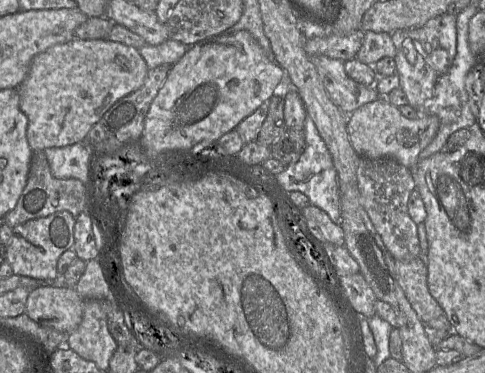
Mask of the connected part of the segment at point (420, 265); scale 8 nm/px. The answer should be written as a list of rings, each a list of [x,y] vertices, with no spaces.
[[[395,260],[396,279],[406,298],[424,325],[452,333],[452,325],[444,310],[430,294],[427,285],[426,260]]]

